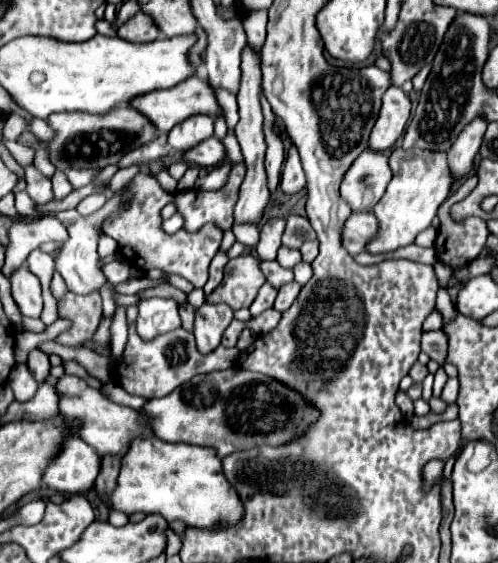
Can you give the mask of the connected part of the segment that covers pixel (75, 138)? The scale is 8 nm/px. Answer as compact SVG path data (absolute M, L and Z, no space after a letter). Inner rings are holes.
M127 105L113 107L113 111L107 111L103 115L93 115L85 111L57 113L49 115L45 121L55 131L53 141L47 141L45 149L49 153L49 161L61 171L67 169L67 163L77 169L115 165L127 151L155 139L157 133L149 119L145 119L139 111L133 111Z

